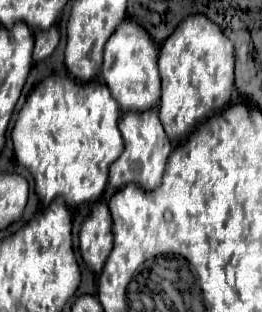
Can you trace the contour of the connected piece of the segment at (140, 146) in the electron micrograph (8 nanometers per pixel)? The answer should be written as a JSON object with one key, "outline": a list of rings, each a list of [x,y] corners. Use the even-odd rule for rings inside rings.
{"outline":[[[157,108],[147,110],[147,112],[127,112],[123,114],[119,122],[119,130],[125,142],[123,154],[111,164],[109,172],[109,186],[119,190],[127,184],[137,184],[143,190],[155,190],[161,184],[161,176],[167,164],[167,158],[171,154],[171,142],[167,134],[163,132],[161,120],[157,116]]]}

